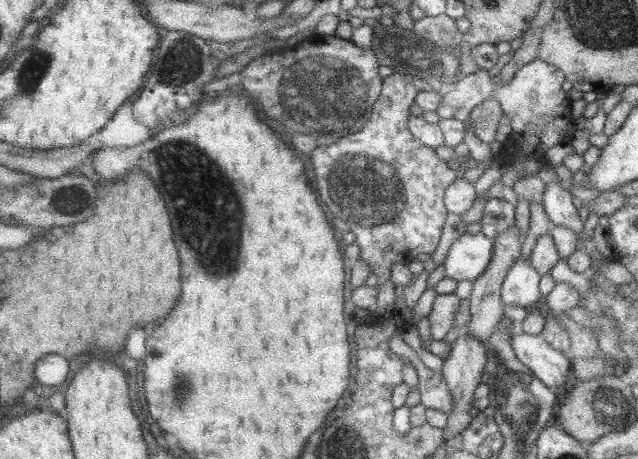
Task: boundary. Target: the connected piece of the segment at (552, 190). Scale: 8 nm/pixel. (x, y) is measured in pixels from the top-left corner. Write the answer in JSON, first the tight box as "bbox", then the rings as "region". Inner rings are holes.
{"bbox":[541,180,583,240],"region":[[[559,180],[551,181],[544,186],[543,198],[541,198],[541,205],[544,208],[544,212],[547,215],[549,222],[556,224],[560,227],[570,228],[576,234],[576,240],[578,240],[578,234],[582,229],[583,223],[579,221],[577,211],[571,203],[571,195],[567,190],[564,190],[563,183]]]}

